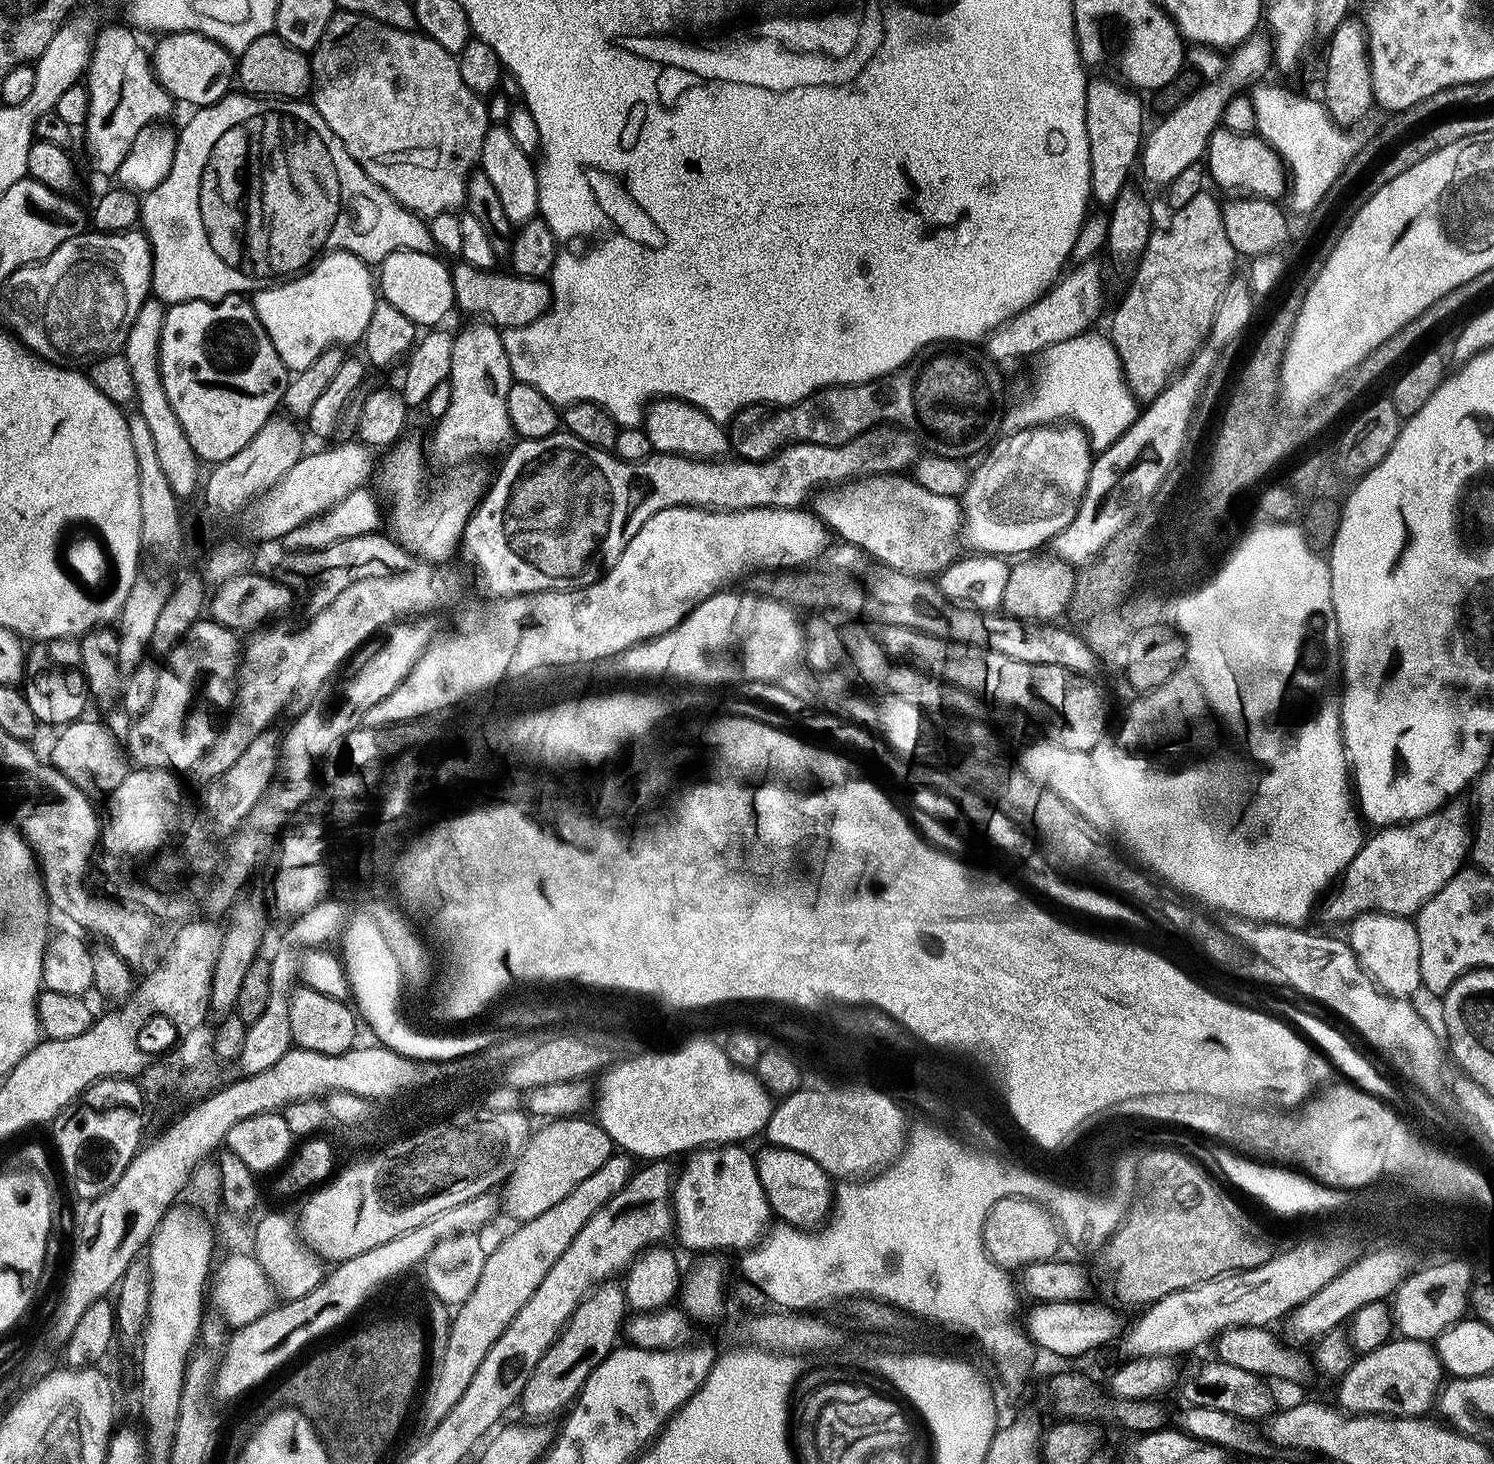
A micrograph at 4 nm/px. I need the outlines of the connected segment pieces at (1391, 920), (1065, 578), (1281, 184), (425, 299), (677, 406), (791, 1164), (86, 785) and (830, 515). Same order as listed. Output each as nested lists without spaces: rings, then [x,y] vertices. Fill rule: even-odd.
[[[1364,912],[1347,925],[1346,931],[1346,939],[1358,962],[1389,996],[1412,998],[1416,991],[1421,991],[1418,934],[1415,923],[1409,917]]]
[[[1032,554],[1027,558],[1020,558],[1017,564],[1013,563],[1008,570],[1008,577],[1006,578],[1006,591],[1002,593],[1002,602],[1000,608],[1003,609],[1007,615],[1012,616],[1015,620],[1023,620],[1025,622],[1056,622],[1067,613],[1068,604],[1072,593],[1077,586],[1078,572],[1071,564],[1066,561],[1058,559],[1058,557],[1051,554],[1045,556],[1036,556],[1040,554]]]
[[[1219,127],[1208,139],[1206,161],[1212,180],[1224,192],[1237,197],[1255,196],[1261,200],[1279,201],[1286,192],[1286,168],[1275,149],[1256,134],[1238,134]]]
[[[399,248],[396,252],[391,252],[390,255],[381,260],[378,265],[378,292],[381,297],[390,306],[395,306],[396,309],[402,310],[402,314],[406,314],[406,318],[410,318],[412,323],[417,326],[436,326],[448,316],[448,311],[453,311],[456,302],[456,291],[452,285],[452,274],[449,265],[443,264],[439,260],[439,255],[431,252],[419,252],[418,250],[406,250]]]
[[[656,398],[645,407],[642,427],[650,438],[653,453],[665,456],[695,456],[697,460],[724,458],[730,445],[725,425],[685,400]]]
[[[764,1146],[760,1153],[755,1153],[754,1159],[769,1209],[775,1215],[777,1212],[783,1223],[805,1229],[819,1225],[829,1215],[834,1202],[834,1184],[829,1173],[818,1166],[814,1158],[806,1158],[806,1154],[798,1154],[798,1150]]]
[[[88,719],[72,721],[59,731],[50,762],[86,793],[110,794],[122,784],[130,770],[130,758],[125,747],[118,744],[117,738],[104,725]]]
[[[881,474],[824,486],[811,497],[810,508],[843,543],[853,544],[865,557],[873,556],[877,565],[928,578],[957,559],[956,543],[962,540],[961,501],[934,494],[907,475]]]

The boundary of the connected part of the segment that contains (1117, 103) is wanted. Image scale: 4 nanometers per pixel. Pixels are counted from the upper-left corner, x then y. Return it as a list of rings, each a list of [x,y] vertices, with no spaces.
[[[1091,79],[1086,92],[1086,134],[1090,149],[1091,199],[1108,208],[1126,186],[1130,168],[1135,165],[1144,138],[1144,110],[1133,89],[1119,81]]]

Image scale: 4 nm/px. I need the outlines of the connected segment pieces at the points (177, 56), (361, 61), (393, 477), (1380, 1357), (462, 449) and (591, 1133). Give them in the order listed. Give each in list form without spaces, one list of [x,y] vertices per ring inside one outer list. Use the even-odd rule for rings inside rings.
[[[169,32],[157,40],[150,52],[152,72],[173,101],[205,108],[228,95],[234,84],[233,53],[197,32]]]
[[[337,10],[330,18],[330,26],[326,26],[326,34],[322,34],[318,46],[311,53],[310,63],[312,65],[311,103],[316,105],[318,114],[322,114],[326,126],[334,130],[334,134],[344,143],[346,150],[360,163],[364,173],[378,186],[382,186],[382,190],[389,192],[399,204],[409,208],[421,218],[431,218],[447,211],[456,212],[464,204],[468,175],[479,165],[480,151],[490,121],[487,103],[472,92],[470,86],[466,86],[466,82],[462,82],[462,73],[458,70],[458,62],[453,53],[438,46],[438,42],[434,42],[419,30],[395,28],[357,12]]]
[[[405,434],[400,437],[399,440],[396,441],[395,444],[391,445],[383,453],[384,456],[381,458],[379,457],[378,460],[378,476],[380,472],[380,488],[384,491],[384,496],[388,499],[388,504],[392,507],[392,530],[390,529],[391,535],[394,537],[397,544],[400,544],[401,547],[405,548],[406,551],[411,552],[421,558],[427,558],[429,563],[441,563],[440,560],[446,559],[454,550],[455,546],[461,543],[462,537],[464,535],[464,528],[468,525],[468,519],[472,516],[473,512],[476,510],[476,505],[480,503],[482,499],[482,484],[480,488],[480,480],[476,476],[444,476],[441,480],[436,480],[432,484],[432,489],[429,490],[426,485],[424,485],[424,452],[426,456],[426,448],[420,445],[420,440],[416,436],[411,436],[411,434]]]
[[[1392,1338],[1387,1343],[1369,1352],[1361,1351],[1351,1361],[1344,1374],[1339,1377],[1336,1388],[1339,1407],[1349,1414],[1375,1414],[1377,1416],[1419,1416],[1423,1417],[1427,1408],[1431,1409],[1434,1399],[1442,1387],[1445,1370],[1436,1356],[1435,1347],[1426,1340]]]
[[[468,322],[464,329],[453,335],[453,360],[447,383],[451,384],[450,406],[446,414],[435,421],[436,429],[432,432],[430,452],[436,456],[449,456],[452,460],[472,460],[475,456],[484,456],[492,452],[512,432],[512,423],[506,414],[506,394],[514,382],[510,358],[506,358],[504,338],[501,329],[491,322]]]
[[[553,1119],[545,1123],[541,1132],[531,1133],[518,1159],[511,1165],[512,1173],[504,1184],[504,1196],[502,1192],[502,1208],[516,1222],[537,1218],[568,1195],[588,1175],[603,1166],[609,1158],[610,1139],[607,1133],[598,1123],[580,1119]]]

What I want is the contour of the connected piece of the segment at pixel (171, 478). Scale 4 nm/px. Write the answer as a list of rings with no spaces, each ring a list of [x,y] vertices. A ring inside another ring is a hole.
[[[155,298],[145,300],[130,326],[122,353],[129,362],[136,383],[134,404],[146,418],[147,427],[154,438],[159,465],[162,466],[175,496],[184,498],[194,495],[195,492],[197,495],[196,479],[201,479],[202,461],[197,456],[194,446],[190,446],[190,438],[186,438],[186,430],[182,430],[182,422],[178,422],[178,414],[174,414],[174,406],[170,406],[170,398],[166,398],[166,390],[160,381],[160,330],[165,311],[166,306],[162,301]]]

